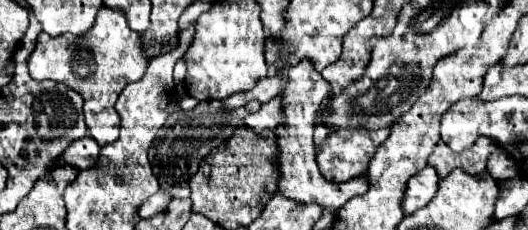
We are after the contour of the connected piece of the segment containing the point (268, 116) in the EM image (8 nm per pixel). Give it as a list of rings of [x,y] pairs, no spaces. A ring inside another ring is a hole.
[[[275,96],[275,100],[263,104],[259,112],[249,114],[245,118],[245,124],[251,126],[257,134],[261,134],[265,130],[275,132],[281,118],[283,118],[283,96]]]

